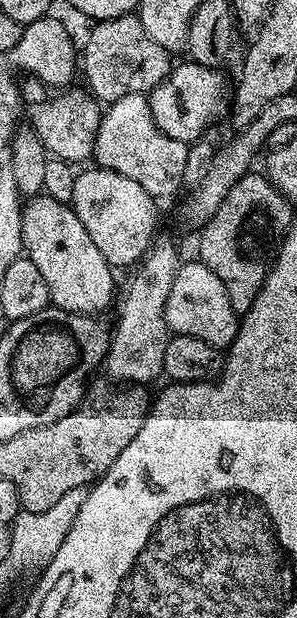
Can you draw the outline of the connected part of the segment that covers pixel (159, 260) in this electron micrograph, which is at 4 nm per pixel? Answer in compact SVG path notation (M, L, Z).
M160 240L153 244L139 262L135 270L137 273L133 275L124 295L124 303L120 307L116 333L114 329L108 342L106 369L117 377L117 382L147 386L148 381L163 374L162 355L166 355L166 343L170 336L164 318L166 299L170 299L170 287L174 287L174 275L180 270L181 264L182 256L180 257L179 251L170 242Z

